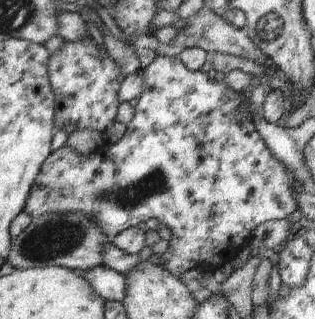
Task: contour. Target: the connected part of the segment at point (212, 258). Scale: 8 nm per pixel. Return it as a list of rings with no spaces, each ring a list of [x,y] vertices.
[[[158,56],[153,63],[143,69],[143,92],[139,97],[139,103],[135,107],[135,116],[129,125],[125,135],[113,143],[113,145],[105,145],[99,147],[96,151],[88,155],[82,155],[70,149],[64,144],[57,151],[53,151],[47,160],[43,163],[31,190],[24,208],[24,211],[33,219],[44,214],[79,214],[90,218],[96,227],[109,239],[117,236],[119,233],[138,226],[139,223],[146,223],[149,219],[157,219],[159,224],[166,225],[172,234],[174,241],[169,242],[169,249],[162,255],[164,264],[161,267],[170,272],[175,277],[180,277],[190,270],[221,268],[225,264],[232,262],[238,251],[248,245],[251,233],[263,223],[270,220],[287,220],[288,217],[298,210],[298,202],[296,201],[296,191],[294,183],[298,183],[297,179],[292,175],[291,171],[282,163],[269,147],[263,142],[259,133],[255,130],[252,123],[252,115],[244,110],[242,104],[246,101],[241,94],[235,92],[228,87],[224,81],[217,82],[215,79],[209,79],[207,73],[203,71],[190,71],[178,58],[169,58],[166,56]]]

